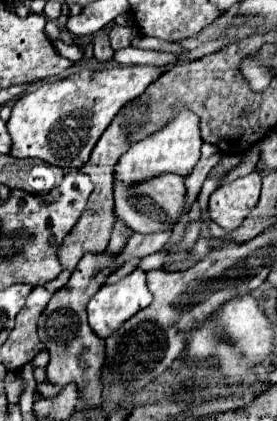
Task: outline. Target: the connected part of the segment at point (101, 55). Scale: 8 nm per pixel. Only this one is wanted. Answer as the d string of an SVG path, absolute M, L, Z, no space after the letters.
M109 23L105 29L101 29L101 31L95 33L93 51L95 51L95 57L97 57L99 61L107 61L107 59L113 57L113 49L111 49L111 45L109 45L109 31L113 29L113 25L115 25L115 23Z

